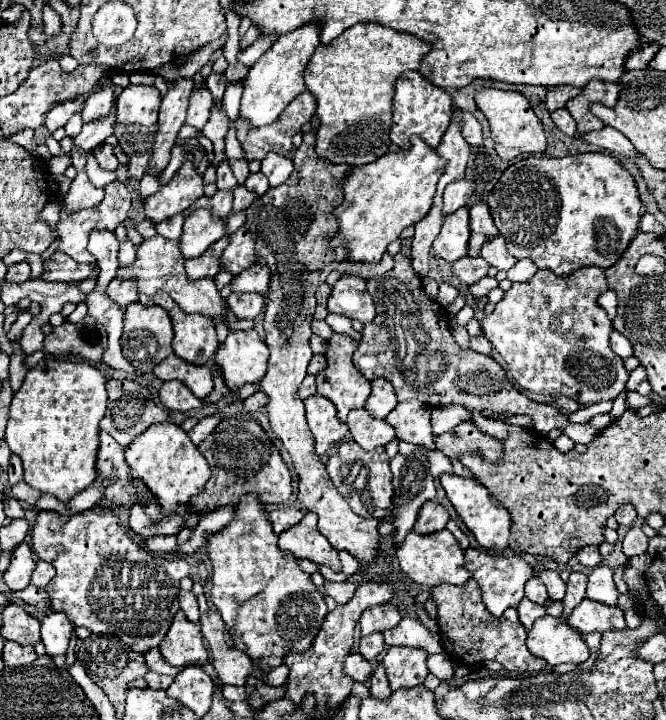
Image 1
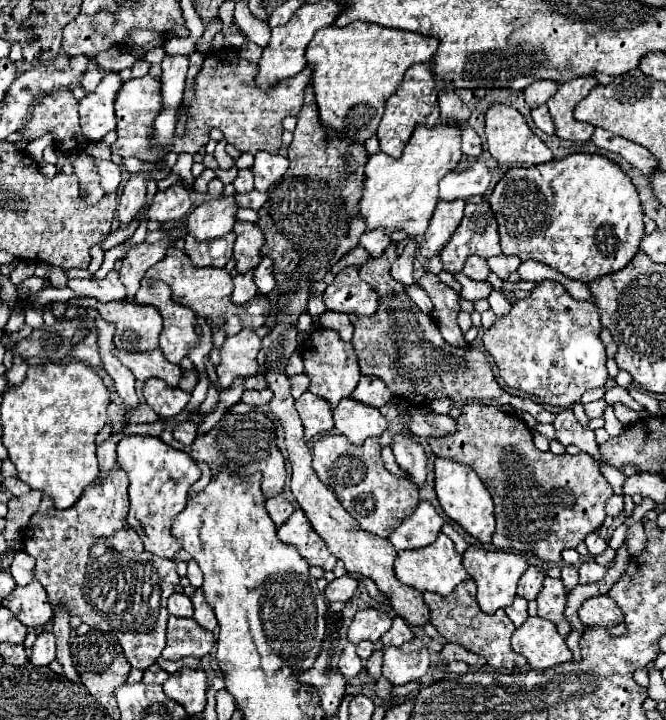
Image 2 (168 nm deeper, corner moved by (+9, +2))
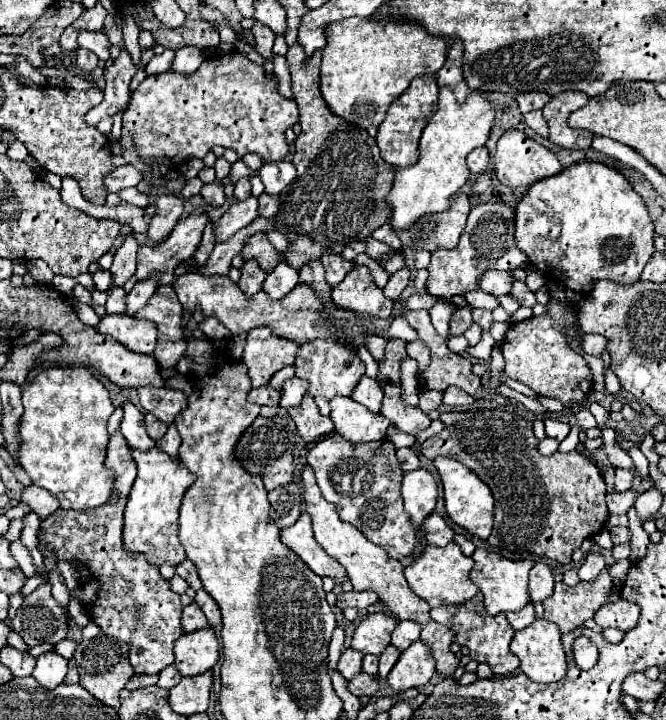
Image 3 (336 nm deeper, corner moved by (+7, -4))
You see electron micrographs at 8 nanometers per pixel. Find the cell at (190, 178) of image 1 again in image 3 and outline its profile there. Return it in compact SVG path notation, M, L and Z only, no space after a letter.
M169 193L159 196L155 206L155 216L151 218L149 232L147 232L149 244L161 242L173 230L173 226L179 222L179 218L183 214L183 200L175 194Z

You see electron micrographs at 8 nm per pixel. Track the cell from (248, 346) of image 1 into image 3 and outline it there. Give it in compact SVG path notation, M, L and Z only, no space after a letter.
M253 328L247 334L243 364L247 366L247 374L251 378L253 388L265 386L279 368L295 364L295 354L299 346L293 340L281 340L271 334L269 328Z

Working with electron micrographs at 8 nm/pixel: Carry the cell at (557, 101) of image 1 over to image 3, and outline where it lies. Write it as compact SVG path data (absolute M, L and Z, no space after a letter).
M527 92L527 94L519 94L517 96L519 110L523 114L525 112L531 112L531 110L537 110L537 108L543 108L549 100L551 100L551 96L545 94L545 92Z

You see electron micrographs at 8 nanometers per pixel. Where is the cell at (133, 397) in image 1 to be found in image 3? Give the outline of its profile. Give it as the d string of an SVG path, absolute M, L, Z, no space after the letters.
M147 414L147 434L149 434L153 440L159 440L165 432L167 432L167 426L165 426L165 424L159 424L159 420L155 420L155 416Z

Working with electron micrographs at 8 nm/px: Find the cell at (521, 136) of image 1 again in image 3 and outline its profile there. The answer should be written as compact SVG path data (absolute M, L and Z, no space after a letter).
M507 130L501 134L501 138L497 140L497 150L493 156L493 164L495 164L495 176L499 178L501 184L517 188L517 186L531 186L533 182L545 178L545 176L553 176L559 174L563 170L563 166L559 164L557 156L543 148L541 144L537 144L535 140L531 140L529 136L525 136L519 130Z

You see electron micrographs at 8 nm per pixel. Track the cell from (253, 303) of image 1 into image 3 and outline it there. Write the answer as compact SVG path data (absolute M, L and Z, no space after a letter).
M249 260L243 264L241 268L241 280L239 280L239 288L243 290L243 294L247 298L251 298L253 294L257 294L261 290L261 284L265 280L265 272L257 266L255 260Z

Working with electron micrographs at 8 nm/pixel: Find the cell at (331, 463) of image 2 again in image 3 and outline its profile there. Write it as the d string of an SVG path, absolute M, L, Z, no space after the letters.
M331 434L309 448L307 464L317 476L321 494L335 504L341 520L351 522L371 542L387 550L391 558L403 560L403 556L413 550L415 530L411 528L411 520L407 520L407 512L403 508L403 498L399 492L403 472L399 470L393 442L379 440L351 444L339 434Z

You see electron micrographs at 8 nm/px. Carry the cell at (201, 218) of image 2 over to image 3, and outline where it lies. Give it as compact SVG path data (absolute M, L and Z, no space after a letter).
M249 196L243 202L233 202L219 220L213 220L215 240L223 242L223 240L231 238L237 230L251 224L251 220L255 220L259 216L257 208L259 208L259 202L255 196Z

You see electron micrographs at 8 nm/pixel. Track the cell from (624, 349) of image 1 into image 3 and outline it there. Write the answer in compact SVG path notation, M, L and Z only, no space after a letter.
M585 334L581 340L581 348L591 356L601 358L603 352L607 350L607 338L599 336L599 334Z

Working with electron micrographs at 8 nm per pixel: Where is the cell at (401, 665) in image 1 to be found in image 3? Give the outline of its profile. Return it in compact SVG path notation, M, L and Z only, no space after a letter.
M417 640L407 650L401 652L397 664L387 676L389 686L395 692L405 692L409 688L425 686L435 674L435 660L429 654L429 648Z

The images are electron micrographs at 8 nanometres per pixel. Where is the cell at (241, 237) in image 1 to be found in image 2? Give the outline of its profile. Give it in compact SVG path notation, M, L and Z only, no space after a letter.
M237 222L235 224L235 268L237 272L247 272L259 266L261 262L261 246L265 244L265 236L257 224Z

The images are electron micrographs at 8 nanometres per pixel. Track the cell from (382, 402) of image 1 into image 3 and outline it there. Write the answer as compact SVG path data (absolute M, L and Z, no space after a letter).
M363 376L361 382L355 386L351 398L359 404L363 404L365 408L369 408L371 412L379 414L381 412L381 402L383 402L383 390L379 388L379 384L369 378L369 376Z

